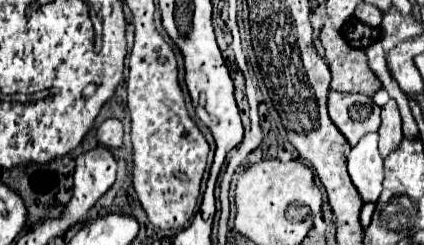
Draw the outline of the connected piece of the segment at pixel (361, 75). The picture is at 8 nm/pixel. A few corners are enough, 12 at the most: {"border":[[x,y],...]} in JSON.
{"border":[[324,22],[320,40],[332,90],[374,96],[382,88],[366,52]]}

